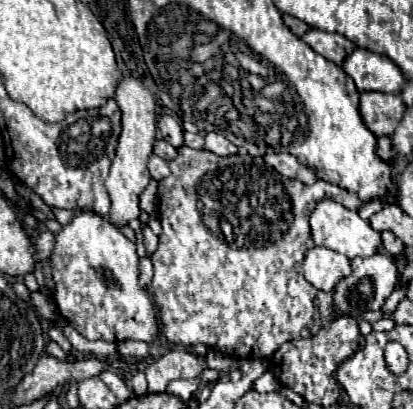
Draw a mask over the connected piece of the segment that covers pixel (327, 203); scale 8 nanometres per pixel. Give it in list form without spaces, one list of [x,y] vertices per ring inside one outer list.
[[[320,200],[316,204],[316,210],[310,214],[310,230],[316,246],[326,246],[330,250],[336,250],[348,256],[350,260],[356,256],[372,256],[374,252],[378,252],[382,244],[380,234],[374,228],[370,228],[368,220],[362,220],[358,212],[352,212],[334,200]]]

